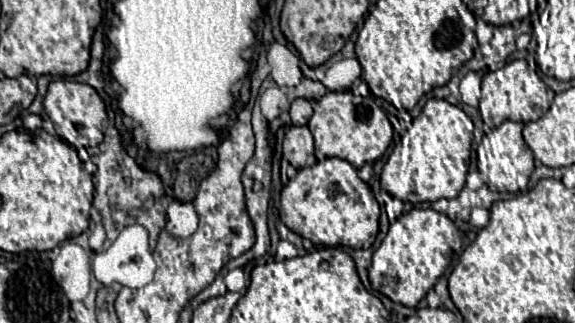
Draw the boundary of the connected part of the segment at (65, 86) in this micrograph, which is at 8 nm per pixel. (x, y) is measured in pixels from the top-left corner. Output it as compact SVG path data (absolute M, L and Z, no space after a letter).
M55 80L49 84L43 106L55 126L57 136L67 140L76 149L97 146L103 142L103 122L107 120L107 110L105 102L101 100L101 96L93 86L75 80Z

